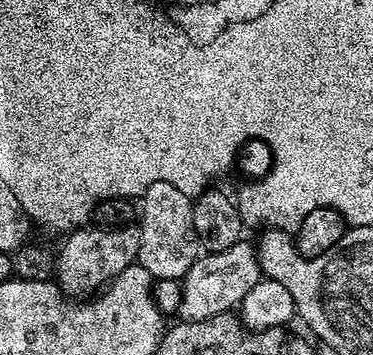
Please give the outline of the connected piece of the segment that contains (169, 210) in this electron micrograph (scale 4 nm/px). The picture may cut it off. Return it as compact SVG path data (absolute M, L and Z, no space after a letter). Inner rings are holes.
M151 182L145 188L144 193L139 195L139 202L140 235L136 262L142 268L146 268L146 272L150 272L153 279L183 279L184 274L190 272L190 268L202 254L200 241L194 232L193 199L186 192L178 192L174 184Z

